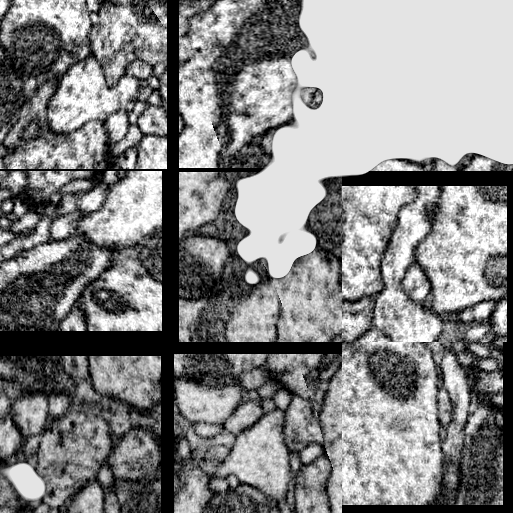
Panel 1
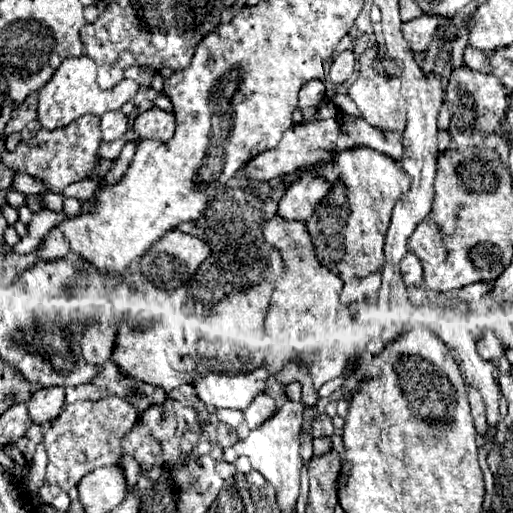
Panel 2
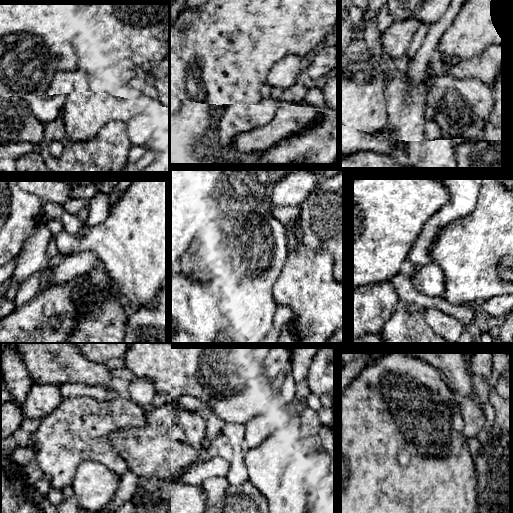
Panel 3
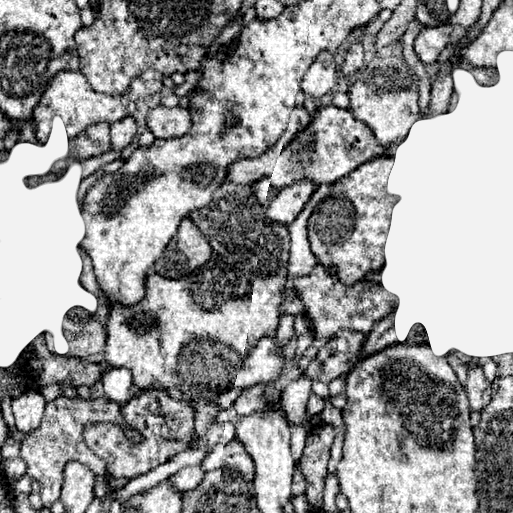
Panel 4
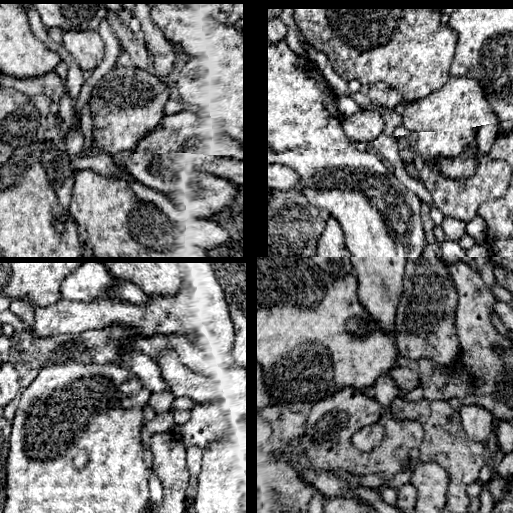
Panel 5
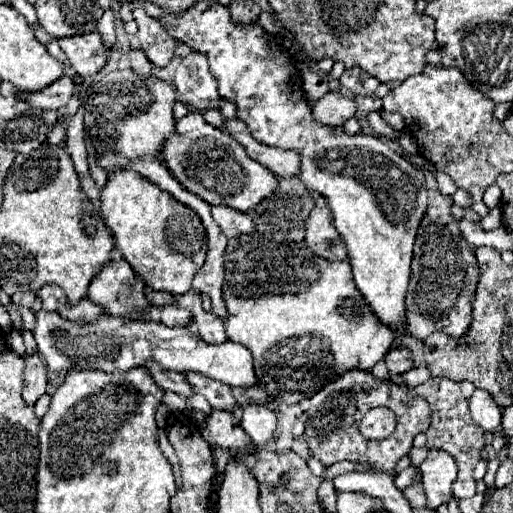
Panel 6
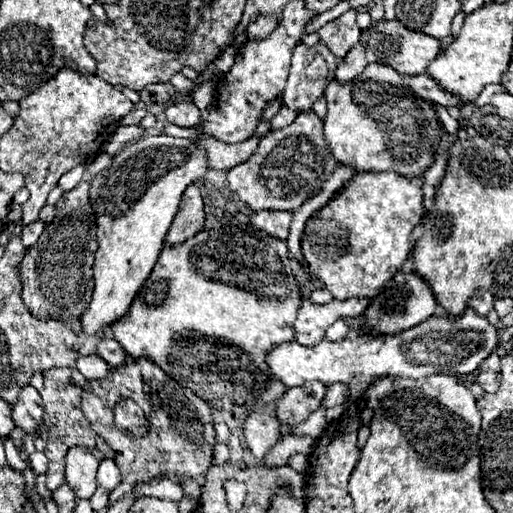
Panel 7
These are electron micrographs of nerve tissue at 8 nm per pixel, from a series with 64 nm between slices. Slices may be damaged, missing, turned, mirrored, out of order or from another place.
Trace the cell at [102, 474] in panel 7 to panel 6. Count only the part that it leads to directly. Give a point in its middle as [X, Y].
[404, 480]

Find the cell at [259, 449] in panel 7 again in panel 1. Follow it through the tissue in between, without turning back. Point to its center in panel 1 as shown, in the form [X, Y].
[249, 412]

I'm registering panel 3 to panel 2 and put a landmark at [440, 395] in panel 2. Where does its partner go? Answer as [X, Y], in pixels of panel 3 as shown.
[431, 411]

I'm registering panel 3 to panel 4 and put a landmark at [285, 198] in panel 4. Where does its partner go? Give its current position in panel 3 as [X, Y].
[280, 195]

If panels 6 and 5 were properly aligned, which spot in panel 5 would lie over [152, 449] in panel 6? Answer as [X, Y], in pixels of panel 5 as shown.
[126, 447]

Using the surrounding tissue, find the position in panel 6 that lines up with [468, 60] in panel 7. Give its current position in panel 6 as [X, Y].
[28, 60]

